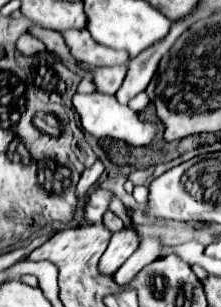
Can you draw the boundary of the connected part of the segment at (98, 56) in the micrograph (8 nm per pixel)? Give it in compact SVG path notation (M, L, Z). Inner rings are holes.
M85 28L61 32L61 36L63 36L71 56L75 56L75 60L87 62L91 66L117 66L117 64L127 64L127 60L129 60L127 52L111 50L107 46L97 44Z

